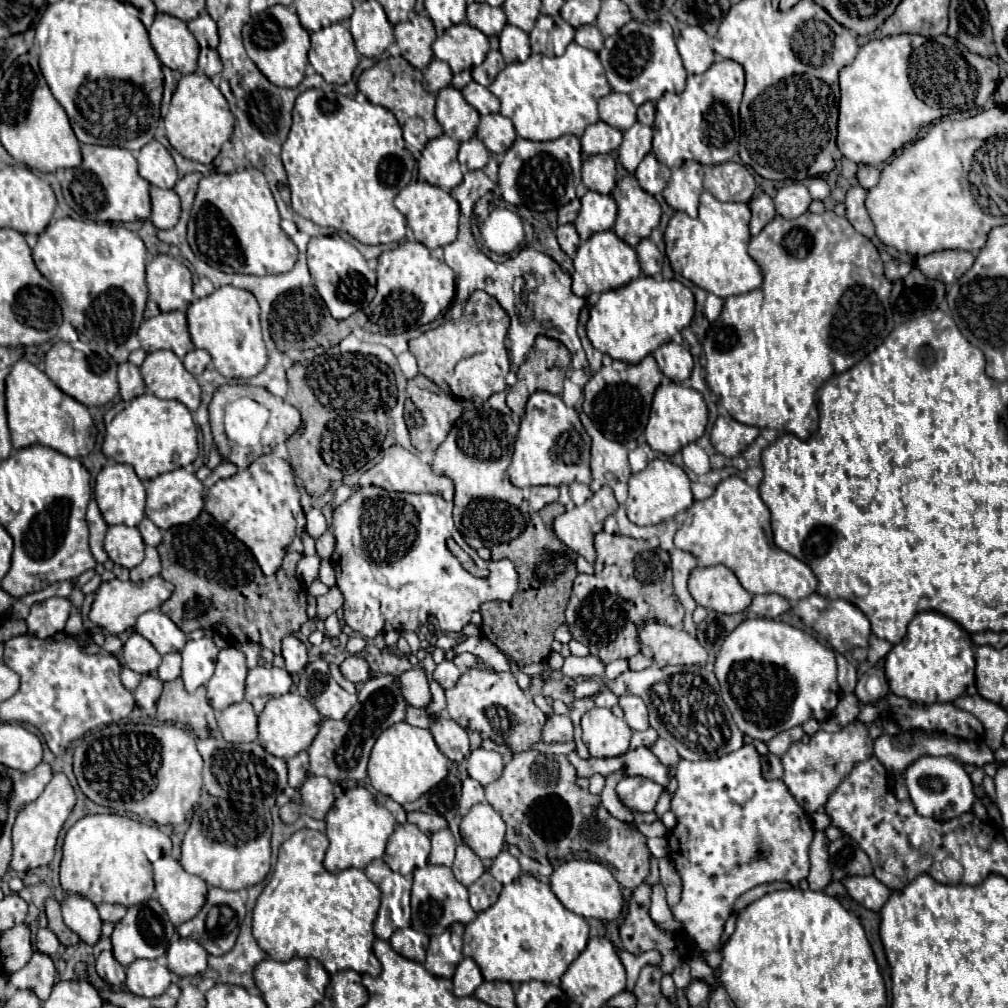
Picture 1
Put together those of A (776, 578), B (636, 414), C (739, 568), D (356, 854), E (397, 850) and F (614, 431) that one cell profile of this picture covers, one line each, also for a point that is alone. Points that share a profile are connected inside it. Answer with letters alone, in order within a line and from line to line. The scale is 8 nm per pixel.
A C
B F
D
E

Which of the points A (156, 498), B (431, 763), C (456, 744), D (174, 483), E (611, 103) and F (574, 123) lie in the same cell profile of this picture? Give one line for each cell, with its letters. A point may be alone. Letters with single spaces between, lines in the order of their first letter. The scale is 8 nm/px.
A D
B
C
E
F

